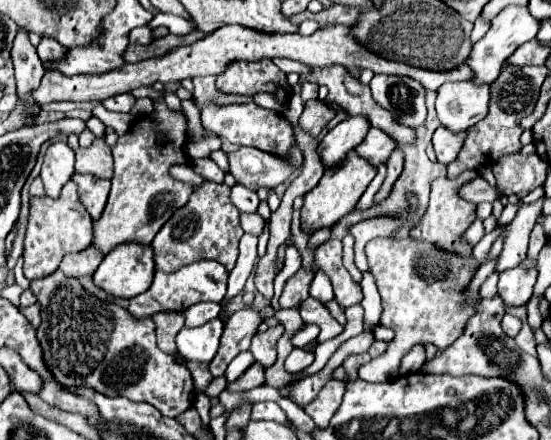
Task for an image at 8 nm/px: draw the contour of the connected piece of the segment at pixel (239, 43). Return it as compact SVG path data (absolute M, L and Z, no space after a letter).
M224 26L212 34L206 34L198 42L190 46L176 48L160 58L142 60L136 64L124 64L124 68L116 68L116 72L104 72L100 76L64 76L56 70L46 70L40 88L32 94L36 102L50 104L58 100L70 100L70 102L84 102L84 100L96 100L102 102L110 96L130 92L140 86L152 86L154 82L180 82L184 78L194 76L208 76L208 74L220 74L224 68L234 60L260 60L260 58L274 58L274 56L286 56L310 66L330 66L330 64L342 64L344 68L370 68L374 74L396 74L396 76L410 76L418 80L426 90L438 90L444 82L454 80L472 80L472 70L466 68L466 64L460 64L448 72L432 72L392 60L384 60L382 56L376 56L374 52L368 52L356 40L352 38L350 26L324 26L316 30L312 36L300 36L300 34L262 34L254 32L244 26Z

